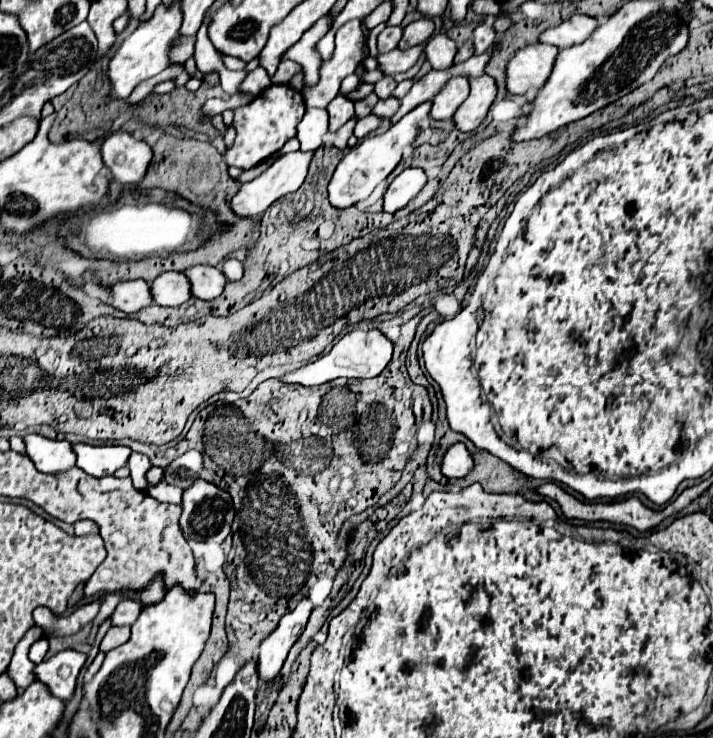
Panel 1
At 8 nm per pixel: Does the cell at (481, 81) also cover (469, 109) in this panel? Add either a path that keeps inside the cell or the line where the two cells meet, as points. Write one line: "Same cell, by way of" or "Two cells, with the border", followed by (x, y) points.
Same cell, by way of (478, 95)

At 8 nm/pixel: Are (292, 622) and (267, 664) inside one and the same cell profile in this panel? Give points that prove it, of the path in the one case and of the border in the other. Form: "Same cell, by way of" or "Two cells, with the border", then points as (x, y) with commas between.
Same cell, by way of (278, 641)

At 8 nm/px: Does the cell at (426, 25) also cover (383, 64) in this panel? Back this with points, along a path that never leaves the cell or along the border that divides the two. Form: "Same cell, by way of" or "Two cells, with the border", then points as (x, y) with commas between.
Two cells, with the border (397, 49), (404, 51), (409, 50), (414, 46), (419, 46), (420, 44), (425, 45)

